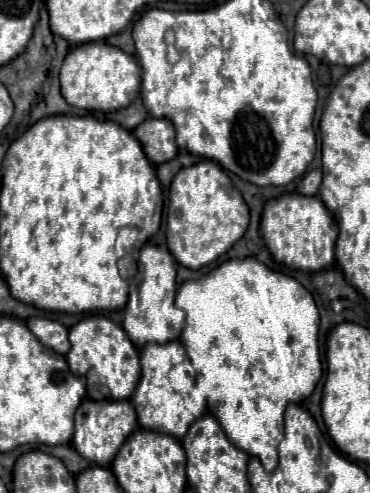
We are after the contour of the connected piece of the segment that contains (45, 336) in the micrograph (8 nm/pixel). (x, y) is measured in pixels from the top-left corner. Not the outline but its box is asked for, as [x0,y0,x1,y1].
[27,317,69,355]

